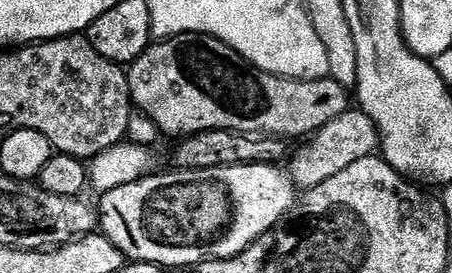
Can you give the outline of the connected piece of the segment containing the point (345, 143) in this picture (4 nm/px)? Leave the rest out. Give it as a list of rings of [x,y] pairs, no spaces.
[[[358,107],[349,108],[338,119],[328,123],[309,140],[296,155],[289,160],[288,174],[299,190],[313,189],[333,175],[338,175],[352,163],[373,156],[379,148],[379,133],[373,120],[366,116]]]

